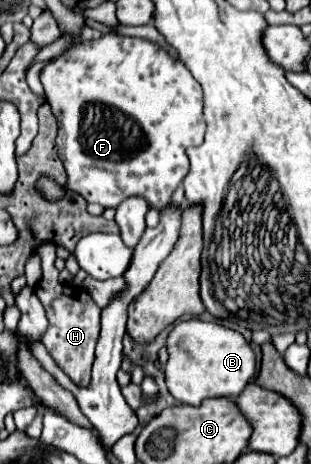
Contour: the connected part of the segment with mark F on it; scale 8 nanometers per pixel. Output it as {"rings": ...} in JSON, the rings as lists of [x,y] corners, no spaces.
{"rings":[[[106,33],[100,39],[82,41],[80,45],[74,45],[68,51],[64,51],[62,55],[58,55],[56,59],[52,59],[40,71],[40,81],[42,81],[44,91],[46,91],[46,103],[52,107],[52,113],[58,115],[58,139],[56,139],[56,145],[58,145],[58,155],[62,159],[66,175],[68,175],[66,187],[70,191],[76,191],[88,203],[98,203],[102,207],[116,207],[116,205],[120,205],[120,201],[124,201],[130,195],[142,195],[150,203],[150,207],[154,207],[154,209],[162,209],[170,201],[172,193],[176,191],[176,187],[180,185],[180,181],[188,173],[186,147],[198,145],[202,141],[204,129],[206,129],[204,117],[202,117],[202,89],[194,81],[192,73],[186,69],[186,65],[180,59],[174,59],[166,49],[162,49],[154,41],[140,39],[140,37],[122,37],[122,35],[116,35],[116,33]]]}

